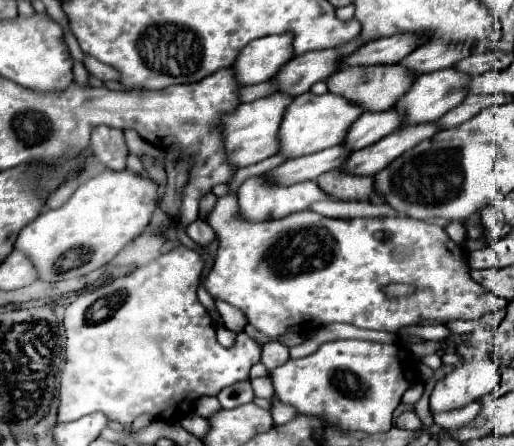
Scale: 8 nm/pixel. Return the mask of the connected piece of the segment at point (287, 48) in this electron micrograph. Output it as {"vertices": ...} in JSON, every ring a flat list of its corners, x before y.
{"vertices":[[283,32,257,38,245,46,233,64,237,80,245,86,271,80,293,56,293,34]]}

